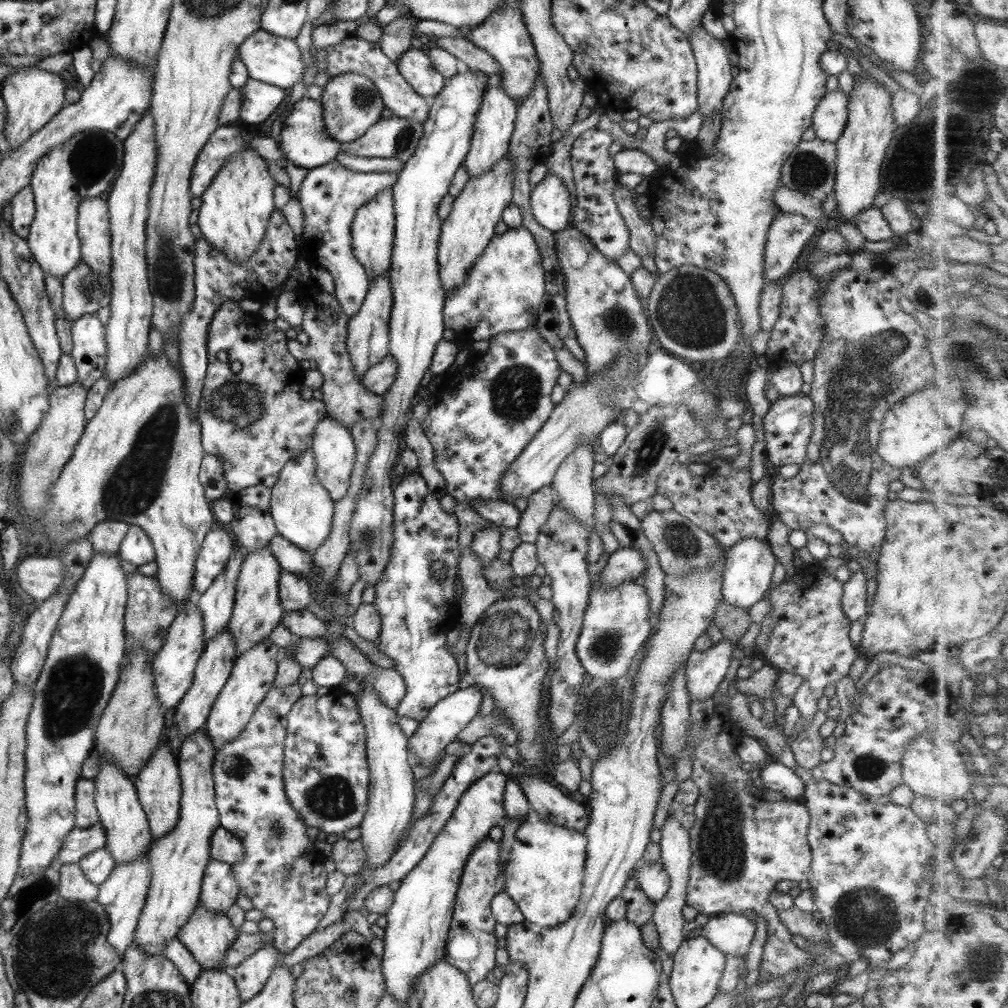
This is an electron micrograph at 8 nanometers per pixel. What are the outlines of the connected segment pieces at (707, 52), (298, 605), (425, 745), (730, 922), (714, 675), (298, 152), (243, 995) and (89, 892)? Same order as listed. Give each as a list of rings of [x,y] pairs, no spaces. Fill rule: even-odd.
[[[699,24],[686,35],[687,43],[693,51],[697,71],[697,104],[702,117],[719,111],[722,98],[732,81],[729,73],[728,53],[720,40],[713,38]]]
[[[281,569],[278,576],[278,599],[283,611],[303,610],[312,603],[309,585]]]
[[[473,684],[467,688],[457,689],[440,698],[429,710],[427,716],[418,724],[416,731],[408,738],[408,753],[418,764],[433,767],[435,757],[454,736],[469,724],[469,721],[479,712],[481,692]]]
[[[721,913],[711,916],[701,927],[701,936],[723,954],[745,957],[756,925],[741,914]]]
[[[722,638],[707,650],[689,653],[684,664],[684,688],[690,701],[703,702],[712,696],[725,676],[732,649],[730,642]]]
[[[306,94],[291,105],[280,130],[279,150],[287,162],[301,168],[315,168],[331,162],[341,152],[342,143],[333,140],[326,131],[322,108],[319,101],[310,99]]]
[[[267,944],[244,958],[237,966],[230,968],[230,975],[242,1003],[253,998],[263,988],[278,960],[280,953],[275,951],[271,944]]]
[[[67,863],[58,868],[58,896],[67,901],[95,901],[98,887],[89,883],[76,863]]]

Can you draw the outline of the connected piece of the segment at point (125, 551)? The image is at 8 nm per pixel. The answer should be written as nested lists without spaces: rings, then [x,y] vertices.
[[[135,525],[128,526],[127,535],[119,543],[116,554],[133,566],[141,566],[154,560],[154,550],[149,537]]]

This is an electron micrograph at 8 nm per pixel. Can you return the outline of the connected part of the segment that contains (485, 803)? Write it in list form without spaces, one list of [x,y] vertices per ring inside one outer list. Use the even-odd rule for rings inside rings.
[[[489,771],[467,787],[423,858],[419,859],[419,863],[412,867],[401,880],[399,888],[393,892],[394,900],[384,914],[387,924],[383,928],[385,936],[382,940],[380,967],[384,991],[399,1003],[405,1004],[409,999],[416,976],[420,976],[440,958],[444,958],[455,894],[459,888],[459,876],[467,862],[467,856],[475,843],[487,835],[490,828],[503,826],[505,816],[502,798],[507,781],[505,777],[501,773]]]

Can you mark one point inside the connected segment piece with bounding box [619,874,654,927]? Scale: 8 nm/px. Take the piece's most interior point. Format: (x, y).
(639, 910)

